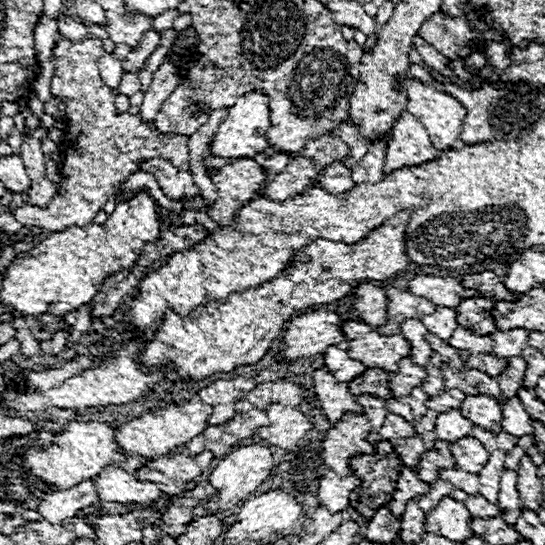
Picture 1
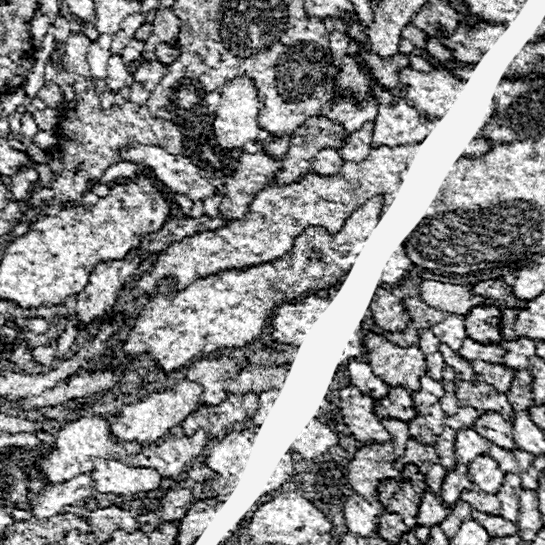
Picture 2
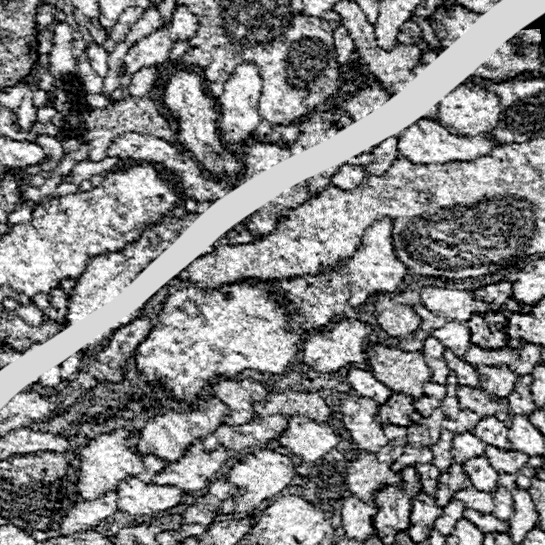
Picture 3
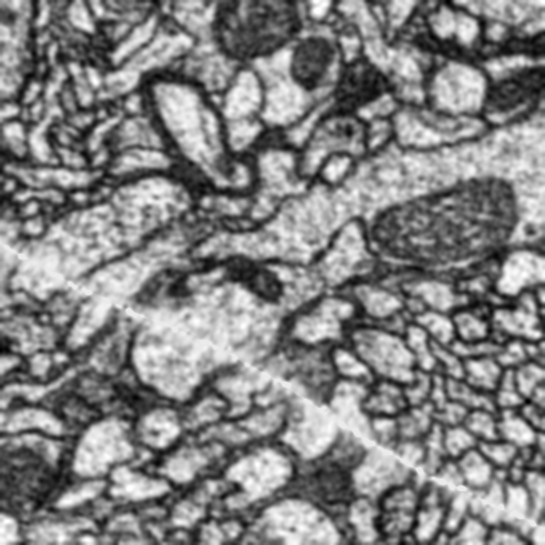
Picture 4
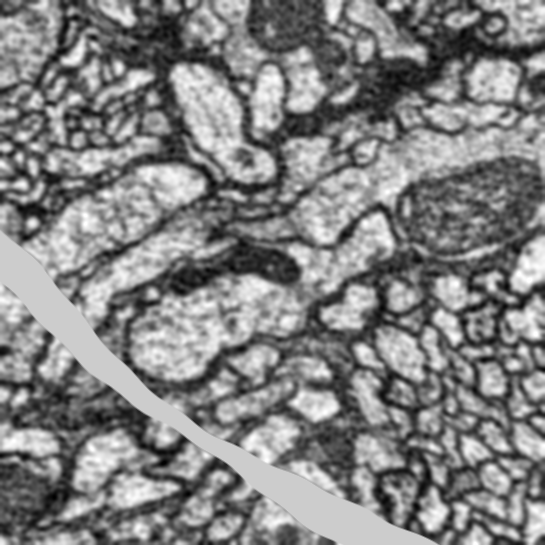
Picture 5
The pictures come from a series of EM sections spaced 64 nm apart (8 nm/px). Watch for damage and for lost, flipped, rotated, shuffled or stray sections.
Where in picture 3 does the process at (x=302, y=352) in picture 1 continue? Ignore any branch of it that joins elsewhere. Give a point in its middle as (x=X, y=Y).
(x=345, y=345)

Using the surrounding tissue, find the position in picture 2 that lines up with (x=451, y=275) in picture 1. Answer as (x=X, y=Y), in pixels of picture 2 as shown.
(x=459, y=279)

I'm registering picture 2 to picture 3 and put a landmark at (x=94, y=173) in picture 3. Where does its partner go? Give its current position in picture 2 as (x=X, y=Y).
(x=97, y=181)

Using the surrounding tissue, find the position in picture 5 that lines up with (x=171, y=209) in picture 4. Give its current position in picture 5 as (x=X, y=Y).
(x=180, y=200)

